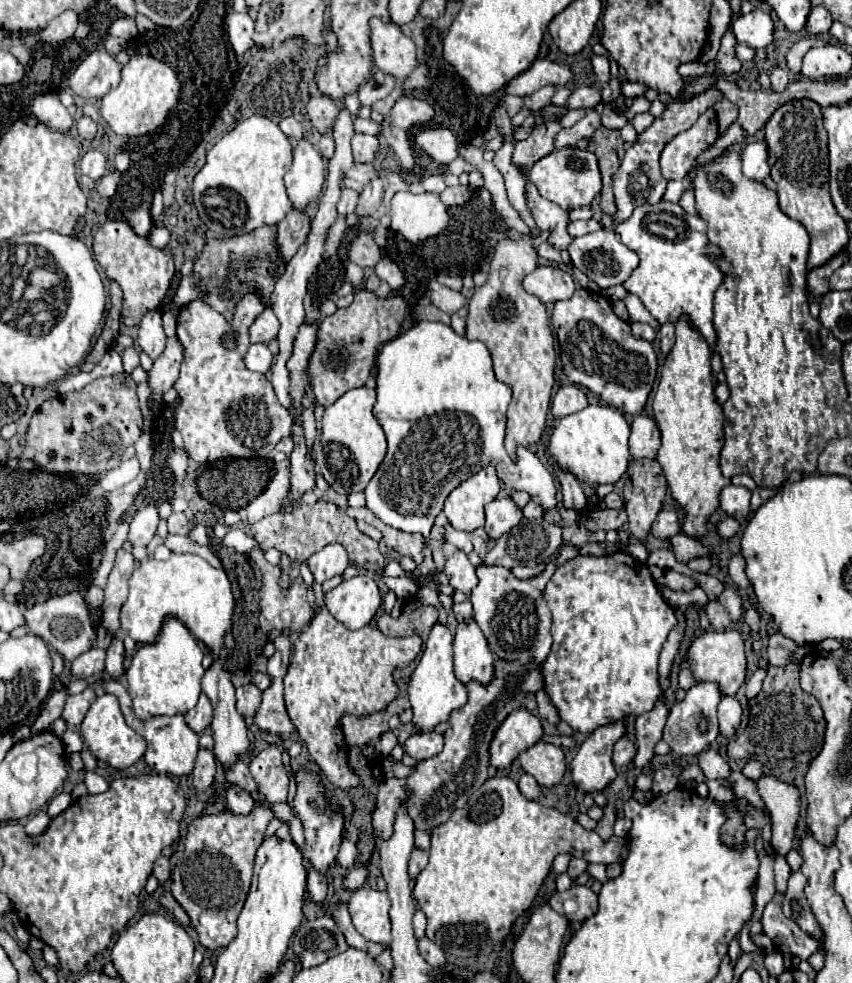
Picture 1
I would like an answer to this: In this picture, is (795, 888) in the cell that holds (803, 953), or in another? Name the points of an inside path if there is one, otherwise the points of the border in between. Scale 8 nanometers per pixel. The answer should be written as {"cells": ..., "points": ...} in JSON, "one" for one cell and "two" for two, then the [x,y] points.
{"cells":"two","points":[[783,894],[781,908],[784,915],[794,921],[806,935],[813,937],[821,944]]}

